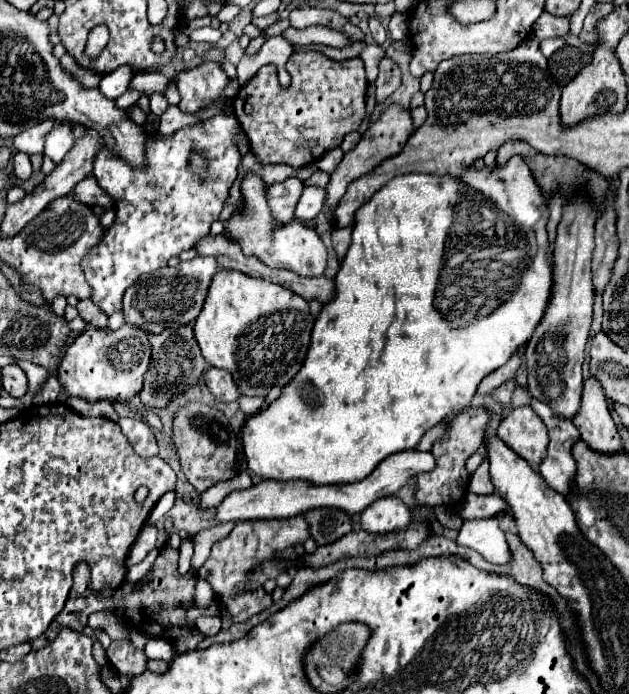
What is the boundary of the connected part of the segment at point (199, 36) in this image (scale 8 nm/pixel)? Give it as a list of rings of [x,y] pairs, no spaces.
[[[211,26],[201,27],[196,29],[192,35],[190,35],[190,41],[194,42],[210,42],[215,44],[222,36],[219,30],[212,28]]]

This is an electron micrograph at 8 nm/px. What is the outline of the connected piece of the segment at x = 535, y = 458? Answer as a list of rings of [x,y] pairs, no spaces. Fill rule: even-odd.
[[[530,407],[514,409],[506,419],[502,419],[498,425],[498,437],[538,471],[546,457],[548,431]]]

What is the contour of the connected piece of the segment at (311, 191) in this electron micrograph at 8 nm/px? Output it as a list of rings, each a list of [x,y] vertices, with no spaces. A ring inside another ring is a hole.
[[[304,187],[304,193],[296,205],[296,219],[300,221],[312,221],[316,219],[316,215],[320,213],[322,205],[324,205],[324,197],[326,197],[326,189],[320,187]]]

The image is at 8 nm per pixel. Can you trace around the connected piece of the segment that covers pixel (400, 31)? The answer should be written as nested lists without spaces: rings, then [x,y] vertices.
[[[400,13],[392,15],[388,31],[390,31],[392,39],[406,39],[406,37],[408,37],[408,23],[406,23],[406,17],[400,15]]]

